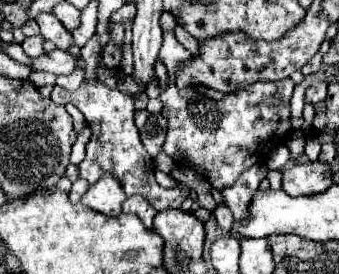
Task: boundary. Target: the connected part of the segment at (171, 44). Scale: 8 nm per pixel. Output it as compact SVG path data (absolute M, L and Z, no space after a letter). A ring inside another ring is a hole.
M164 32L164 44L160 50L160 60L168 68L170 78L172 78L172 72L176 72L176 64L184 64L184 60L188 60L188 56L190 56L190 52L184 50L182 44L174 38L174 32Z

